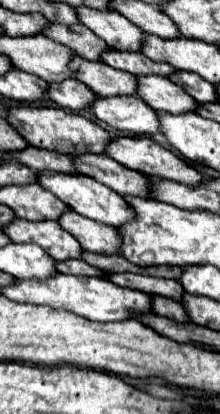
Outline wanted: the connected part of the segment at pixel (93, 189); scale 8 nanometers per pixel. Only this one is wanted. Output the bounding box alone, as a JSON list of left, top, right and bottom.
[38,171,136,229]

